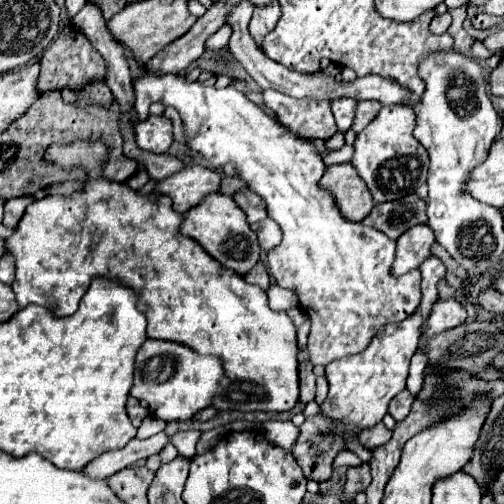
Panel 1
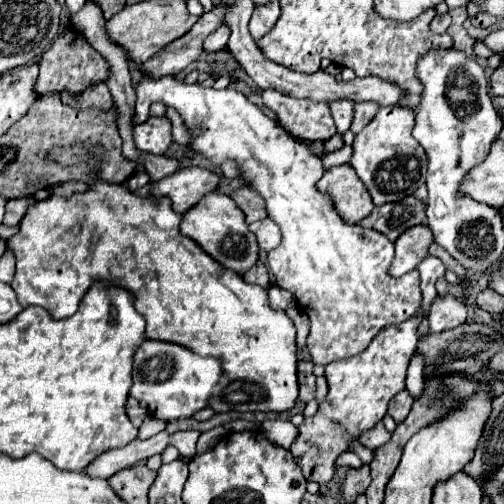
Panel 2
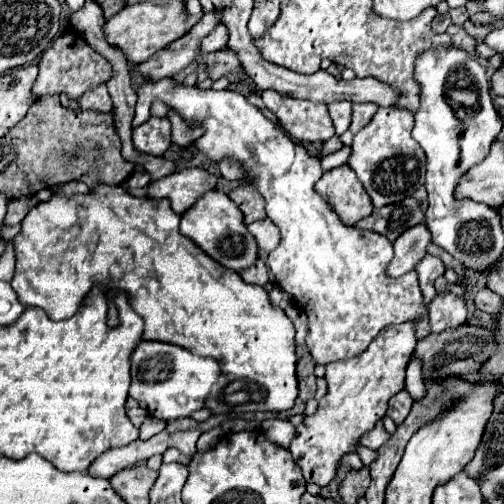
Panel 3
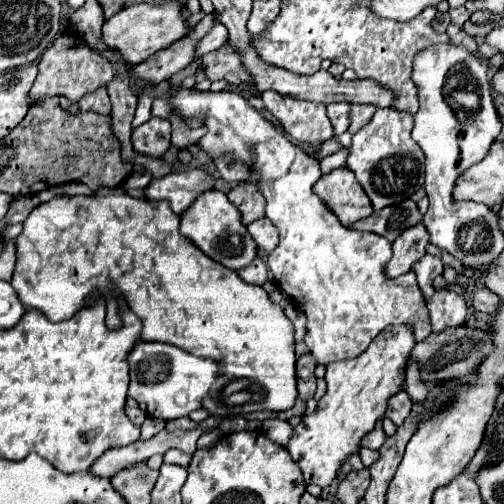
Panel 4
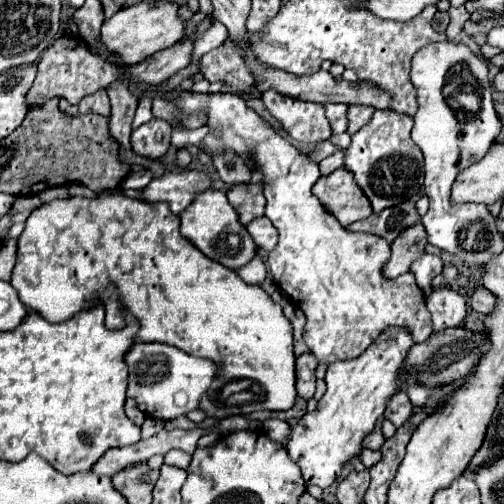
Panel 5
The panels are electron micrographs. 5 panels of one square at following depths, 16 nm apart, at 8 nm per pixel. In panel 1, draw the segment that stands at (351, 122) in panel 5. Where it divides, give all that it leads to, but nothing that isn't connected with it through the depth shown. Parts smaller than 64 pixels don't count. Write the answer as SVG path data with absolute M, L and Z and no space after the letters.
M358 102L358 104L356 104L356 116L354 116L352 130L358 134L368 122L372 122L380 106L382 106L382 104L376 104L376 102Z

